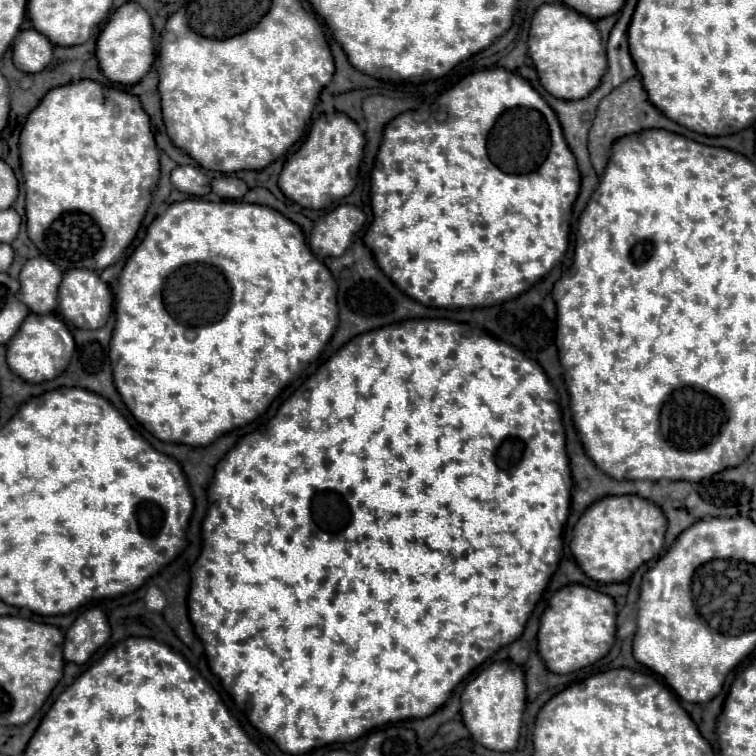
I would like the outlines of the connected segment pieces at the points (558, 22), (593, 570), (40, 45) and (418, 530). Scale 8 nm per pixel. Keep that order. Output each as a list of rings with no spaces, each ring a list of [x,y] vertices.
[[[542,4],[530,26],[528,56],[532,58],[542,86],[560,100],[582,100],[606,72],[606,50],[594,22],[564,4]]]
[[[636,494],[626,496],[606,496],[594,502],[574,526],[574,540],[570,550],[580,566],[580,570],[598,584],[626,582],[632,574],[658,556],[664,548],[666,518],[662,510]]]
[[[34,28],[22,30],[14,40],[14,66],[22,72],[40,72],[52,60],[52,44]]]
[[[404,320],[404,322],[370,330],[366,334],[352,338],[346,346],[342,346],[336,354],[322,363],[317,372],[306,379],[298,392],[292,394],[292,398],[283,402],[278,414],[270,419],[262,430],[264,432],[252,432],[243,436],[238,446],[234,446],[218,462],[214,482],[208,490],[210,508],[206,514],[208,518],[202,524],[204,548],[192,566],[188,616],[194,626],[194,632],[204,644],[210,670],[220,678],[226,692],[232,694],[232,698],[240,706],[250,706],[246,712],[250,724],[258,728],[262,734],[266,734],[268,738],[272,738],[282,752],[290,752],[290,754],[306,754],[314,748],[322,748],[322,746],[336,744],[336,742],[352,742],[378,726],[397,723],[408,718],[426,718],[434,714],[448,700],[450,692],[458,686],[458,682],[464,676],[468,676],[476,666],[488,660],[498,648],[522,636],[524,626],[536,602],[540,600],[550,576],[556,572],[558,562],[560,562],[560,552],[563,547],[562,528],[566,526],[570,514],[572,476],[569,459],[566,456],[566,446],[564,446],[564,426],[562,426],[560,412],[558,412],[556,390],[550,384],[548,376],[544,374],[542,366],[538,362],[532,362],[530,358],[524,358],[524,354],[520,354],[520,350],[516,350],[514,346],[508,346],[506,342],[500,342],[492,338],[490,334],[484,334],[480,328],[472,328],[468,324],[450,322],[450,320]]]

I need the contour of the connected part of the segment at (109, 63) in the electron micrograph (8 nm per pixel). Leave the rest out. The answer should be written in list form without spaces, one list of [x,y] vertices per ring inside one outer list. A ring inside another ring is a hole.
[[[126,2],[120,6],[108,20],[108,24],[102,28],[98,42],[96,42],[96,58],[100,64],[102,74],[118,84],[124,86],[134,86],[138,84],[150,70],[154,62],[154,44],[152,44],[152,20],[148,12],[136,4],[136,2]]]

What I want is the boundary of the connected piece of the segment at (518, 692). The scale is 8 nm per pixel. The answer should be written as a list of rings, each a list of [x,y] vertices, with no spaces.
[[[492,662],[464,688],[460,702],[462,720],[478,744],[496,752],[510,752],[516,748],[526,704],[526,684],[520,666],[514,670],[510,662]]]

